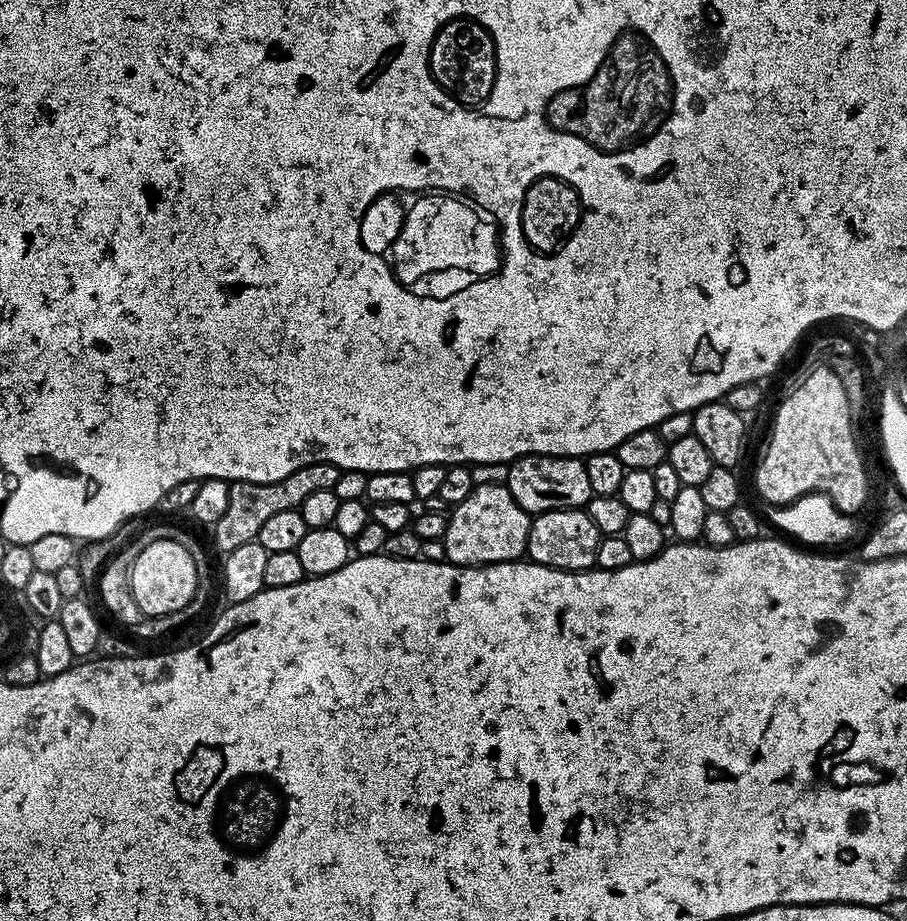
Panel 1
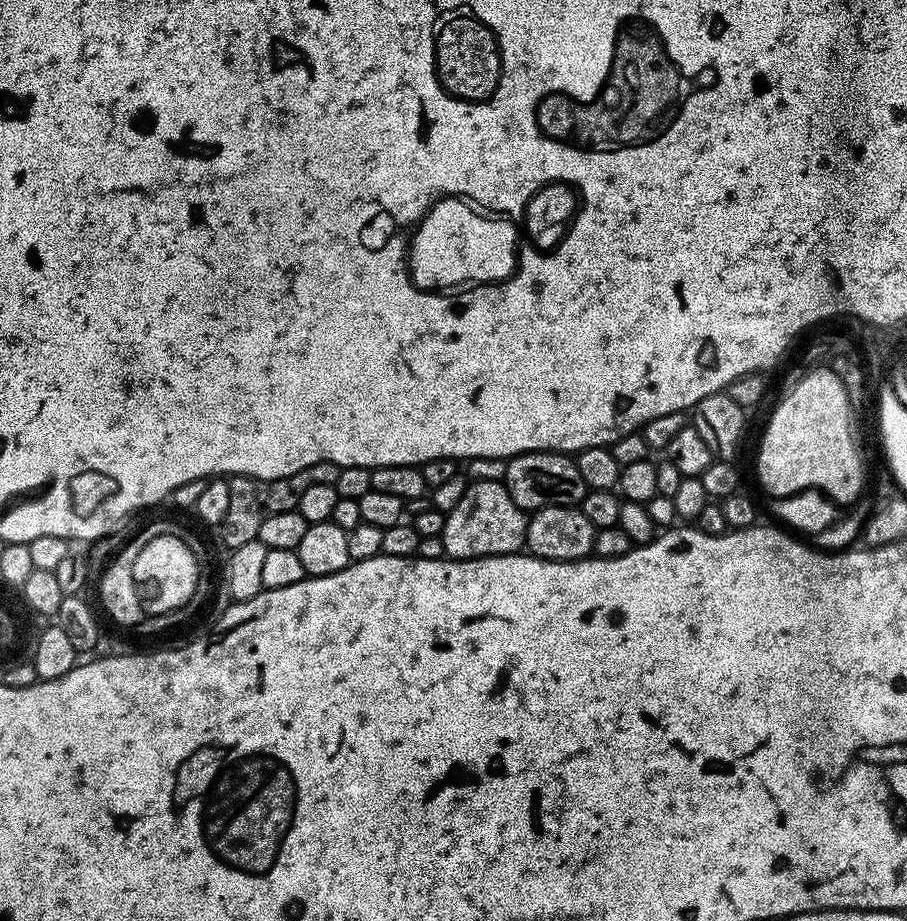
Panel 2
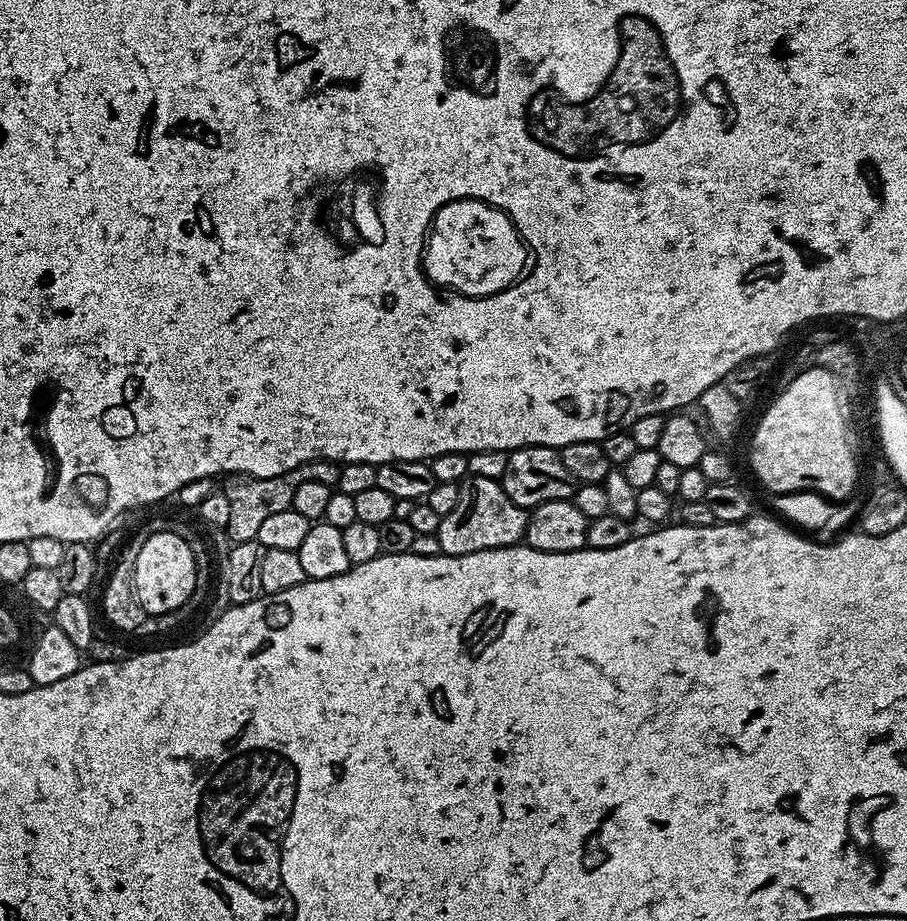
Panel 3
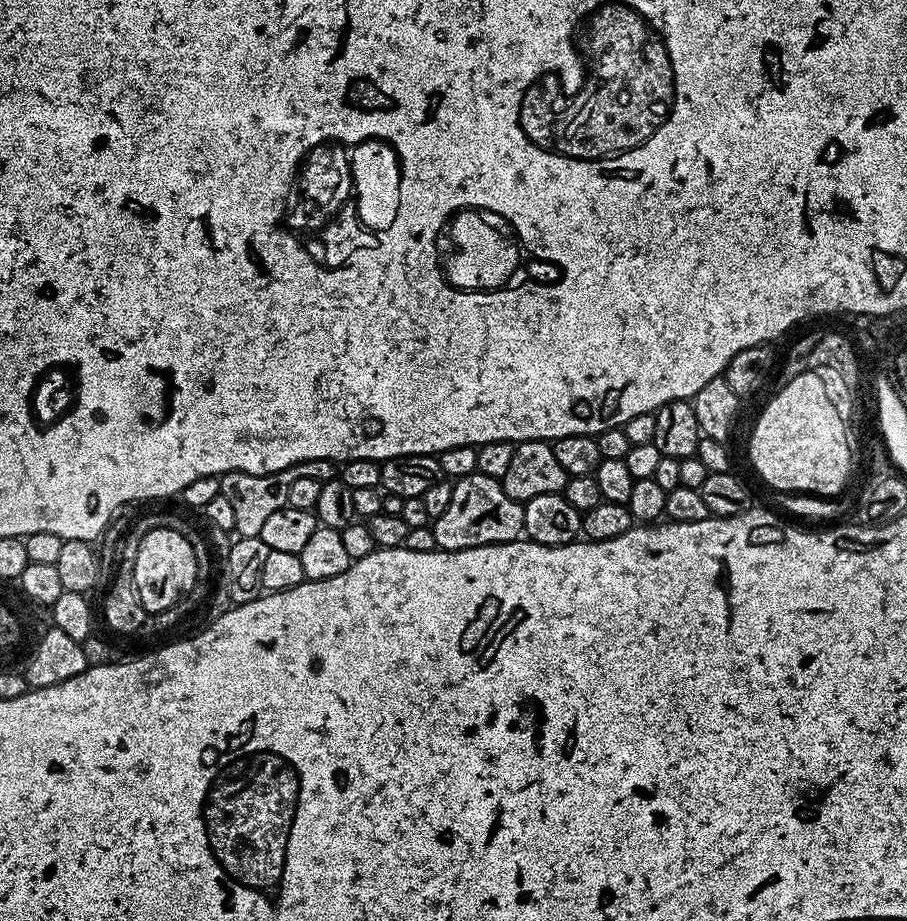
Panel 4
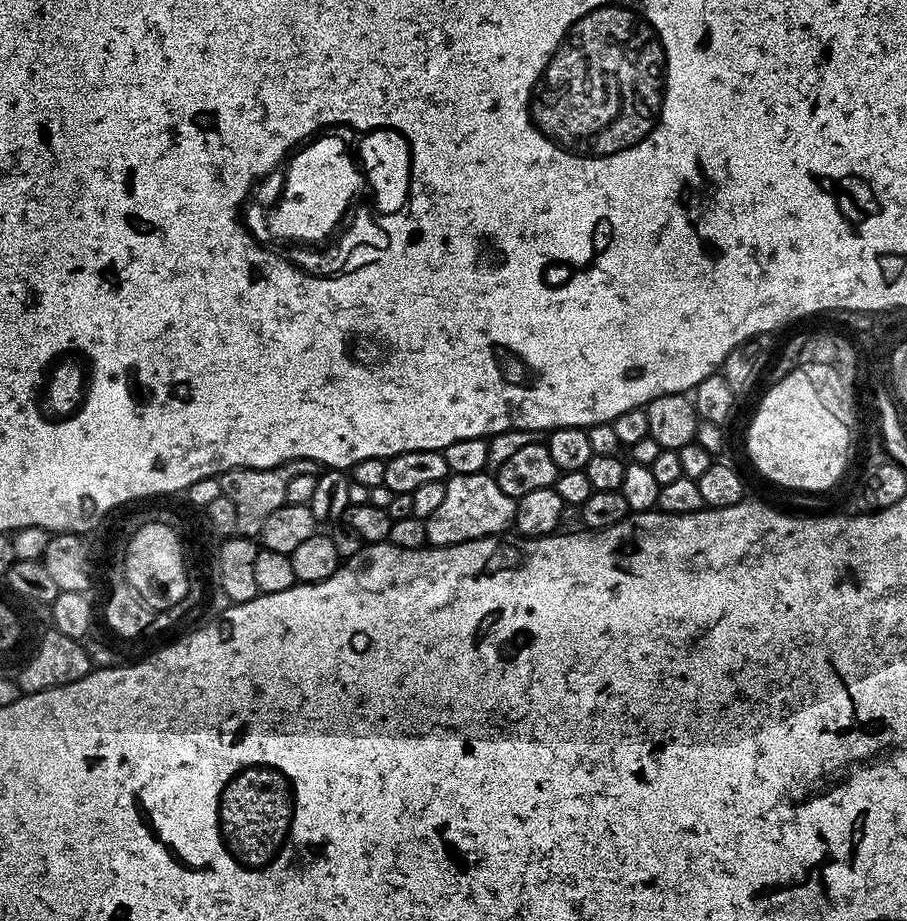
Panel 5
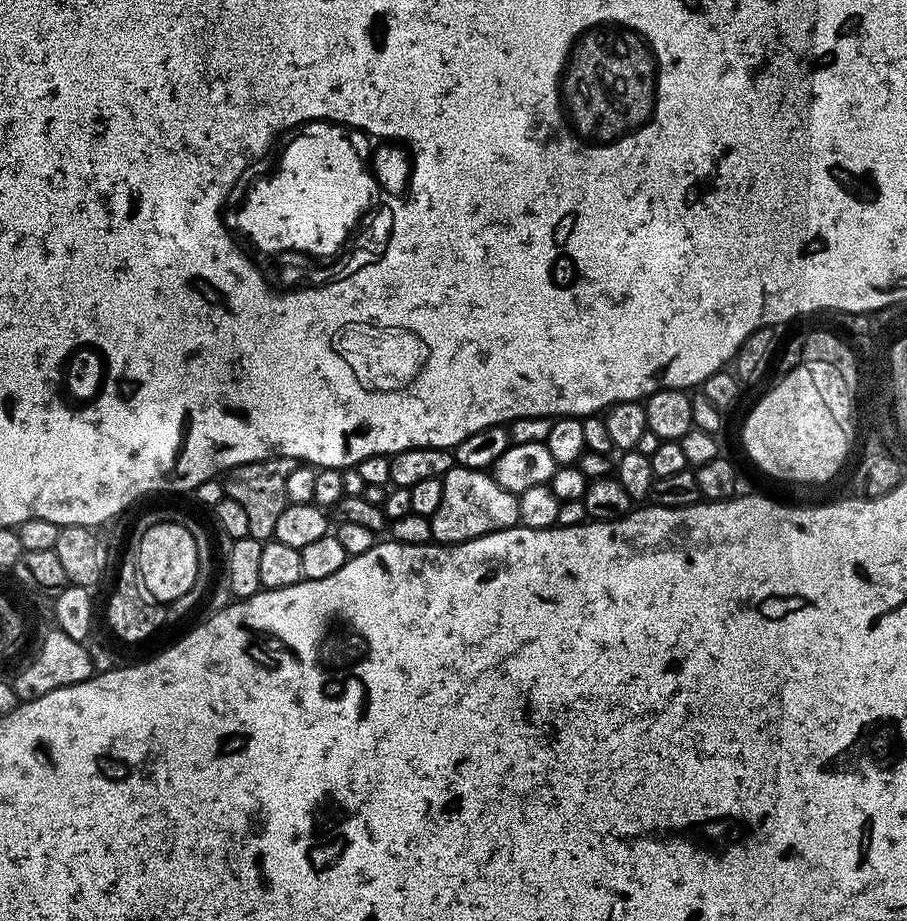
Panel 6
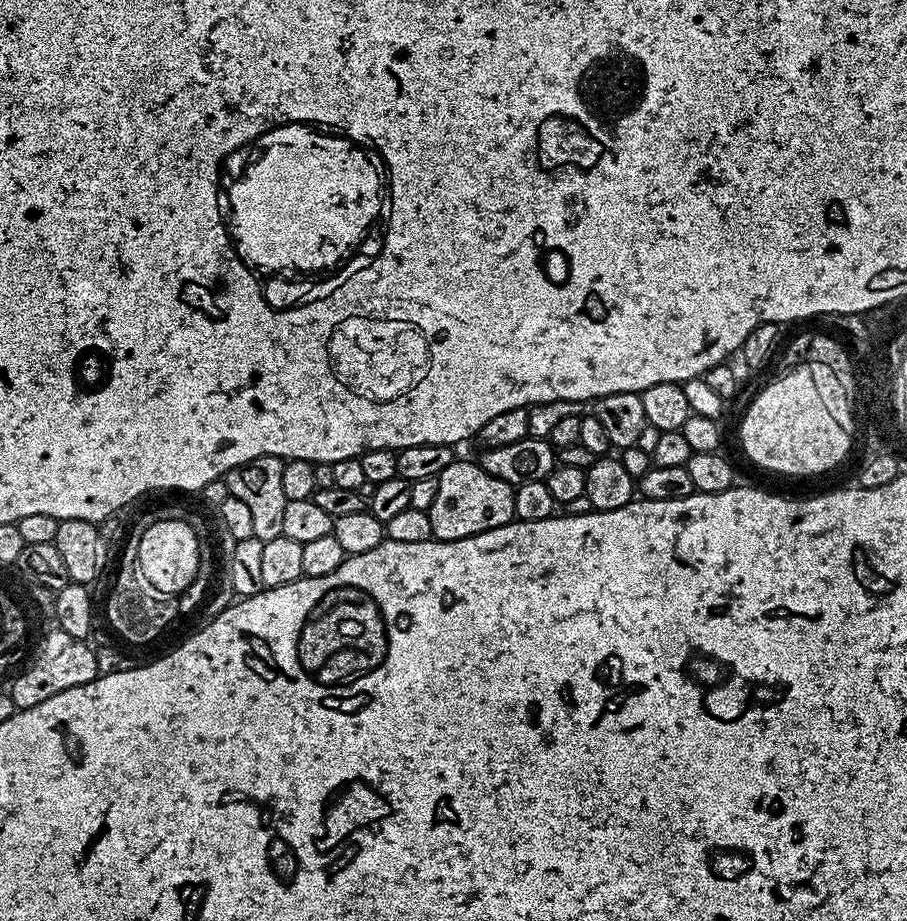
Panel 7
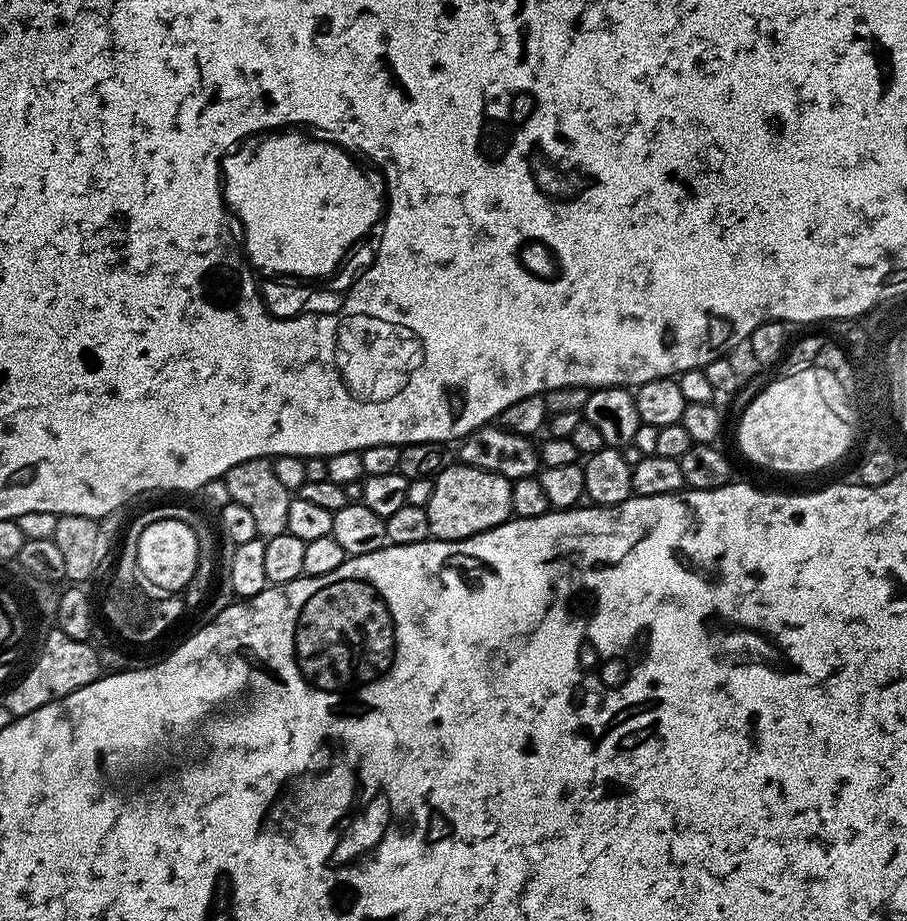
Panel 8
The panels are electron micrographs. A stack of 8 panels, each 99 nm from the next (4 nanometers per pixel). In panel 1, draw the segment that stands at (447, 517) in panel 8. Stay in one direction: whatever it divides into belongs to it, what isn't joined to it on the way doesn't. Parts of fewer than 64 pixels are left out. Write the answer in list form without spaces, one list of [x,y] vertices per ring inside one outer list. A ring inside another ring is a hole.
[[[478,484],[471,494],[451,509],[444,535],[444,545],[448,555],[447,563],[461,566],[483,566],[485,564],[507,564],[516,562],[527,553],[528,535],[532,525],[532,516],[514,502],[507,484]]]

